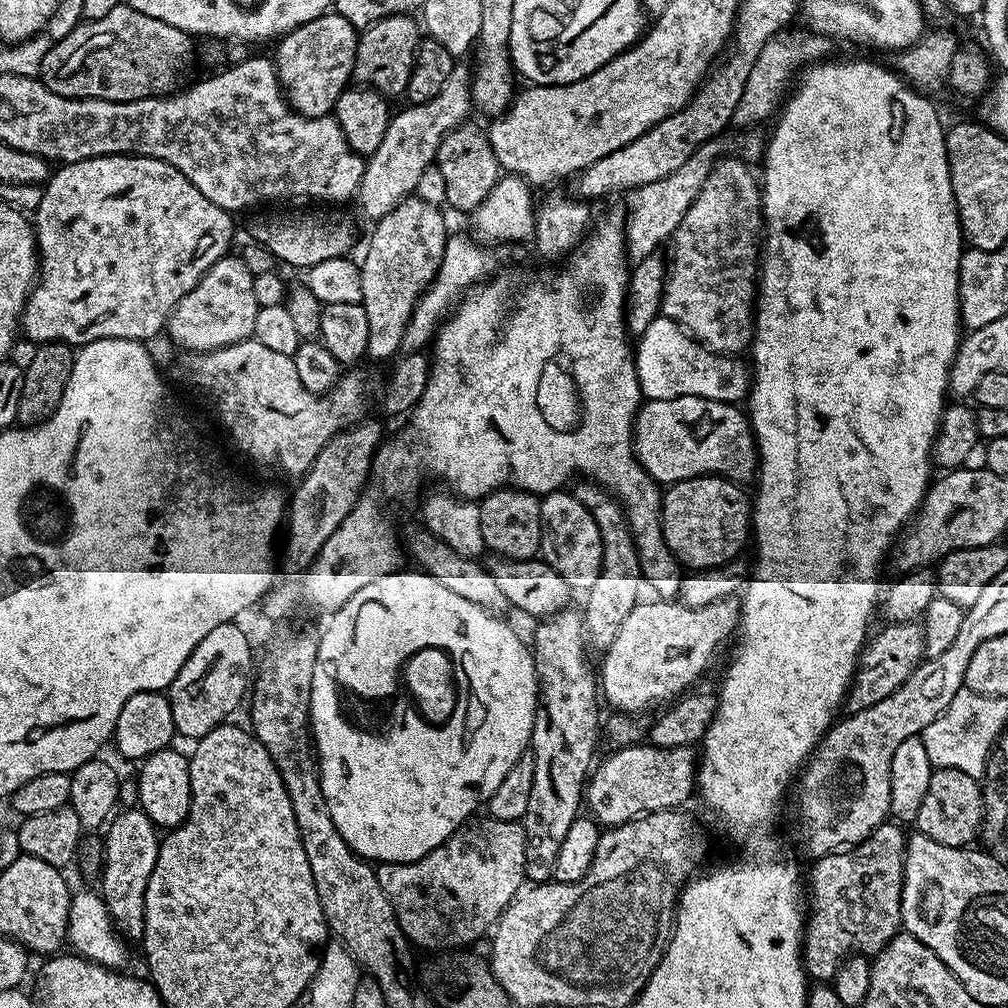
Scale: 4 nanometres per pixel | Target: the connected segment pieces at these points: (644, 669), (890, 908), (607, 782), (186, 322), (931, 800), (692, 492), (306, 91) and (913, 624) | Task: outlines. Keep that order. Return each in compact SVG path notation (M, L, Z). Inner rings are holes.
M735 595L701 608L691 608L672 598L655 599L649 604L636 603L618 634L614 634L614 642L602 654L604 665L598 668L598 688L603 699L605 696L620 714L679 697L699 678L712 651L733 635L738 624L740 601Z
M896 822L880 824L862 843L819 857L813 863L816 865L806 872L812 913L809 911L806 916L802 959L809 977L835 976L840 961L853 954L875 957L901 931L904 851L910 842L903 831Z
M636 742L615 750L613 756L591 769L584 789L587 811L597 824L615 826L651 812L679 809L691 792L693 795L697 787L698 756L691 747L657 748L648 742Z
M229 254L223 256L174 306L174 310L168 315L166 336L169 336L180 348L188 348L189 353L209 352L215 348L228 348L231 344L237 344L243 340L251 340L254 337L254 318L258 318L259 302L254 298L254 282L250 270L246 270L246 262L240 260L239 255Z
M959 768L935 769L930 786L926 786L926 798L922 798L914 828L922 835L929 836L936 843L933 845L951 850L971 845L975 841L972 839L981 831L983 822L984 793L981 781L963 773Z
M695 476L689 480L678 480L663 493L660 506L660 528L664 532L664 541L673 557L681 565L689 564L692 570L720 568L741 555L740 547L744 539L750 536L750 500L744 497L739 483L722 476Z
M334 10L282 37L275 45L274 63L282 95L293 112L299 116L326 116L335 109L338 98L353 79L357 39L358 29Z
M915 620L887 623L880 633L873 635L864 645L864 651L860 653L856 661L856 673L852 676L852 682L848 686L846 708L849 713L861 712L874 702L882 702L898 686L914 674L916 667L925 659L924 655L924 626Z

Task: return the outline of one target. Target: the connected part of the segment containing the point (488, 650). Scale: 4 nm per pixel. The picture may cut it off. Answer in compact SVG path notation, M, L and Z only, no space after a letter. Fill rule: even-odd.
M397 570L386 574L382 578L374 578L374 582L362 586L354 598L345 600L338 611L331 613L327 617L328 625L318 636L316 646L316 661L314 662L314 678L312 679L312 689L310 690L310 710L308 711L308 722L312 734L314 751L320 769L320 785L322 786L322 798L326 800L326 806L330 810L330 818L334 818L334 826L338 834L357 854L363 856L369 862L379 862L380 864L409 864L434 850L446 838L450 838L456 833L457 828L465 823L473 815L476 807L483 805L502 786L502 778L511 768L517 767L521 763L520 755L525 755L530 744L530 725L536 717L536 698L540 695L540 682L536 678L536 667L532 661L532 654L527 643L524 644L516 637L516 632L499 615L487 612L482 606L454 594L454 590L446 590L446 586L438 583L433 576L428 575L423 570L416 572L404 572ZM420 644L444 644L456 660L460 660L460 712L456 712L456 720L444 728L444 732L432 732L432 728L424 728L412 712L404 716L400 712L400 704L396 700L380 700L384 708L376 708L376 712L384 712L376 724L384 724L384 736L376 736L376 740L388 740L388 744L368 744L372 736L368 736L368 728L352 728L352 692L360 692L360 696L388 696L392 692L392 676L396 676L396 664L400 664L400 656L404 652L412 652L412 648L420 648Z

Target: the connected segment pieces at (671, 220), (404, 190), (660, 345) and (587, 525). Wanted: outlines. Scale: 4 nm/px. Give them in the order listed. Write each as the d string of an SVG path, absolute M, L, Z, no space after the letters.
M709 142L701 145L684 165L679 166L678 170L674 170L668 177L631 190L628 196L630 197L628 200L628 228L626 224L626 232L631 243L627 245L626 252L633 261L643 260L644 257L654 252L653 246L648 244L640 245L644 240L644 236L671 237L672 231L684 220L686 210L691 206L692 200L698 194L698 190L706 182L713 164L721 155L718 144Z
M464 62L453 63L446 86L438 90L435 98L421 104L409 103L407 107L389 119L386 138L382 138L382 146L378 146L376 153L367 157L364 177L356 190L355 199L360 200L361 210L372 222L380 220L399 200L415 193L418 178L422 178L427 168L433 167L442 138L469 119L468 111L474 108L469 65L467 68Z
M659 314L634 344L636 377L645 401L697 396L723 404L739 405L750 391L750 368L732 354L717 354L689 336L669 316Z
M557 490L540 500L540 551L545 564L568 583L569 589L594 586L602 566L602 538L591 511L576 500L571 491Z

